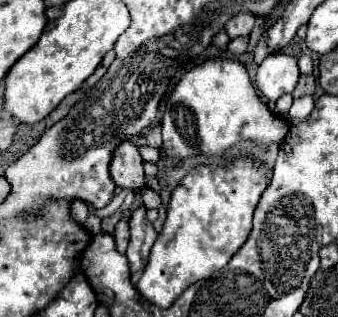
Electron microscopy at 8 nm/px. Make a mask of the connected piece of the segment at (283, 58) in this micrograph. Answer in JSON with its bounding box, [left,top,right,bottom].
[257,53,299,101]

